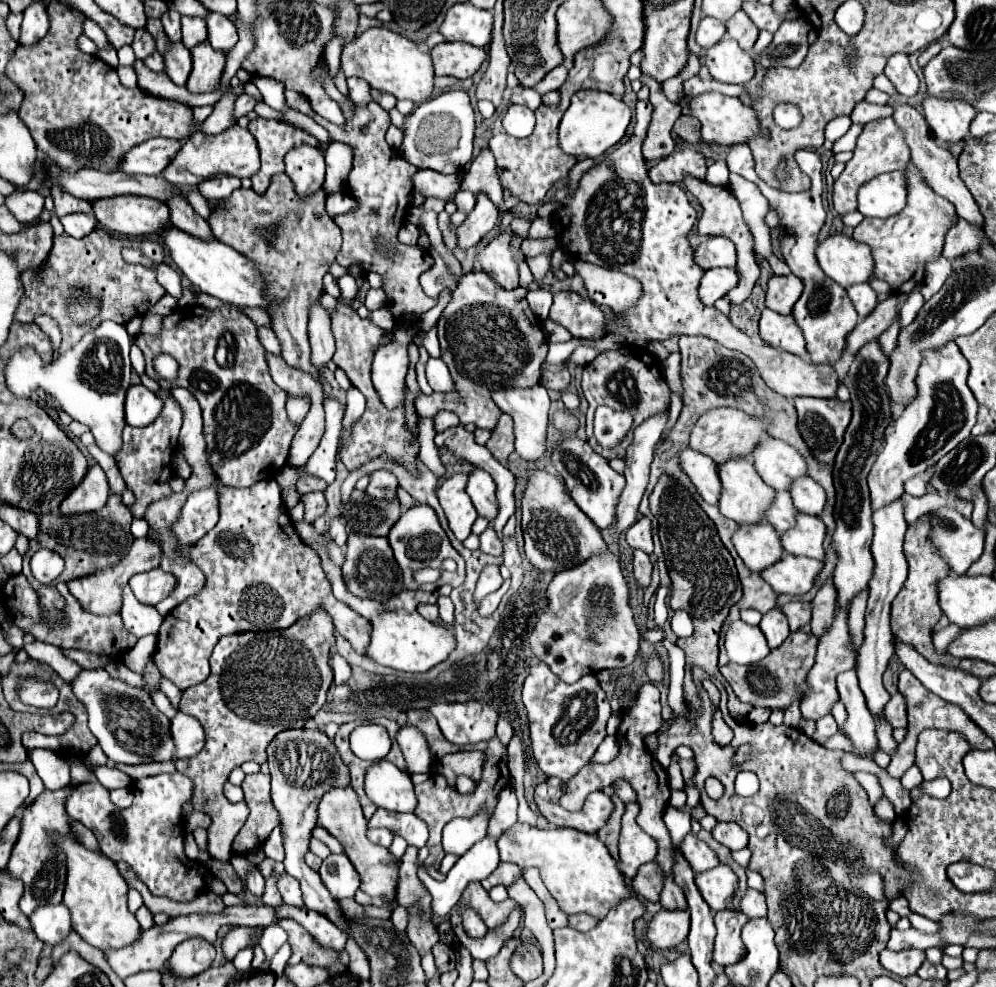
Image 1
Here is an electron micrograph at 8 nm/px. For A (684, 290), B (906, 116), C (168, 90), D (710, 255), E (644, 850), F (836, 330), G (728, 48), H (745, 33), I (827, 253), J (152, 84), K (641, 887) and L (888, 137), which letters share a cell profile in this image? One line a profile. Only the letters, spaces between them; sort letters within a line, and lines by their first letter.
A
B
C J
D
E
F
G
H
I
K
L

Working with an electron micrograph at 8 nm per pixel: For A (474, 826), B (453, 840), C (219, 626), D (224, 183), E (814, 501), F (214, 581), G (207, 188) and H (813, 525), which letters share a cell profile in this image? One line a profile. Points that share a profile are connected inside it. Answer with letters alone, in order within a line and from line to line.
A B
C F
D G
E
H

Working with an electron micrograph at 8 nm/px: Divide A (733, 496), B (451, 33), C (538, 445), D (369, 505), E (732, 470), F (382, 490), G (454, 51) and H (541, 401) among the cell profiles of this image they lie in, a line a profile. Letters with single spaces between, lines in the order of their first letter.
A E
B
C H
D
F
G

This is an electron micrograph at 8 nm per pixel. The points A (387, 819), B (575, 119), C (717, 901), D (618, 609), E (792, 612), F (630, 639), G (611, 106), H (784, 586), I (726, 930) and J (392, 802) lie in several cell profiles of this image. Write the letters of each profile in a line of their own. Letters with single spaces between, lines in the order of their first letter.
A
B G
C
D F
E
H
I
J

